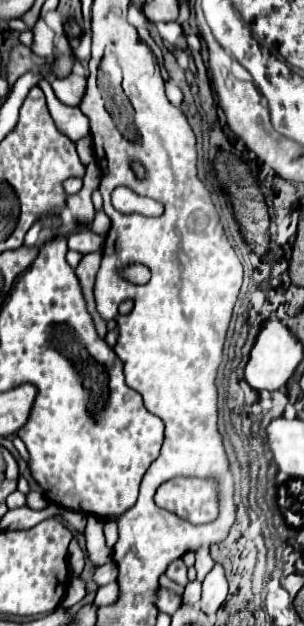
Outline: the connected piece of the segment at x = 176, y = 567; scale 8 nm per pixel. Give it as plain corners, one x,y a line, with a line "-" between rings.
180,559
180,560
175,560
174,562
172,562
172,564
170,564
170,566
168,566
166,570
166,575
171,580
185,587
189,582
187,571
188,571
187,566
183,562
183,560

